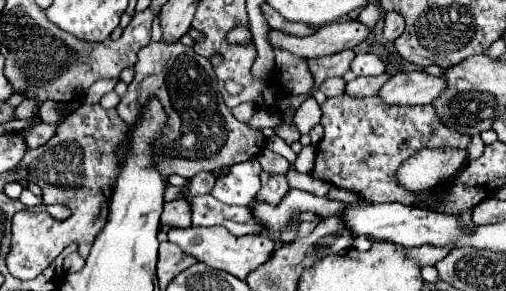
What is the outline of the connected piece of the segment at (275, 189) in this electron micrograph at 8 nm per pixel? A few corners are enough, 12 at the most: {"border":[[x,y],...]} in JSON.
{"border":[[261,173],[255,199],[279,203],[289,191],[285,175]]}

